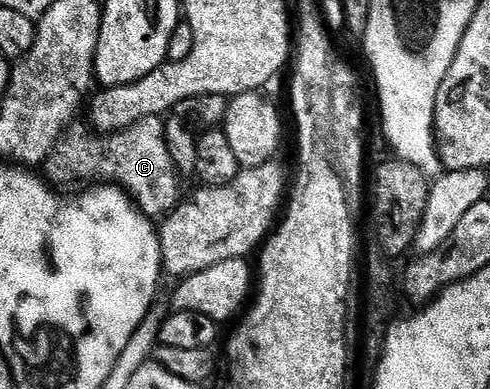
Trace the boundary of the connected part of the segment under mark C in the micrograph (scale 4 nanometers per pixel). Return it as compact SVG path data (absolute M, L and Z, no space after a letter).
M147 115L145 119L138 120L134 125L127 127L125 131L117 131L108 135L112 143L116 143L116 166L118 166L116 175L120 175L116 183L124 179L119 186L128 192L132 202L149 217L167 216L182 199L179 183L181 180L178 178L176 167L172 164L170 152L164 140L164 126L165 120L161 116Z

